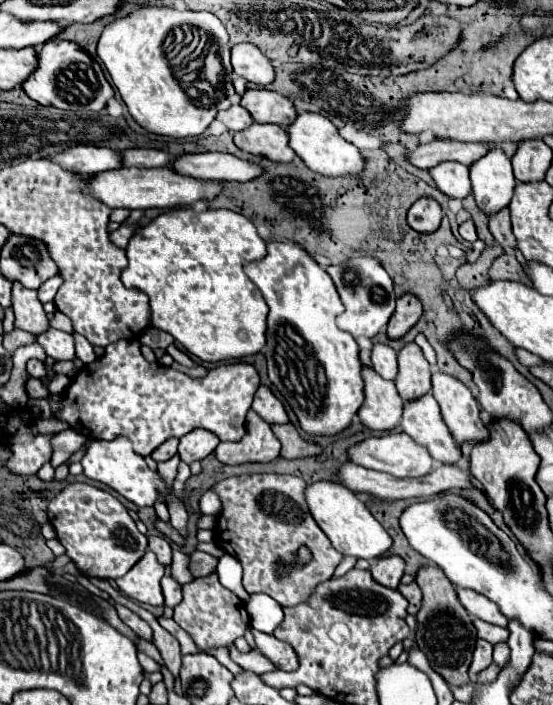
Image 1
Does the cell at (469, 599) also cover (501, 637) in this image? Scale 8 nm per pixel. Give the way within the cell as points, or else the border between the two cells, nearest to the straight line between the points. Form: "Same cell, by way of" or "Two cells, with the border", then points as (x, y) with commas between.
Two cells, with the border (474, 619), (486, 621), (491, 625), (498, 625), (499, 627), (504, 627), (505, 629), (508, 629)

